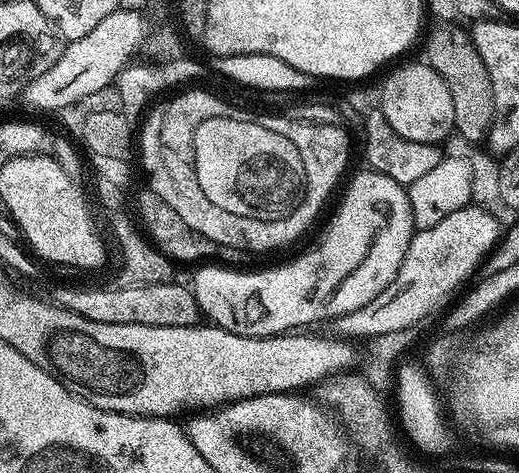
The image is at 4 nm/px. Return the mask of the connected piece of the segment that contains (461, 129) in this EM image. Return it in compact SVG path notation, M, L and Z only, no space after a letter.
M466 28L437 30L427 41L425 61L434 67L441 79L445 79L445 87L449 87L449 95L453 95L454 132L460 133L467 141L482 142L495 120L495 92L470 32Z

